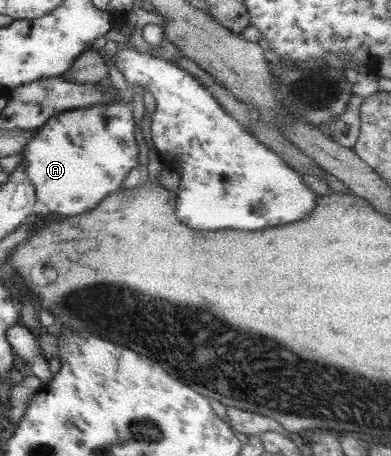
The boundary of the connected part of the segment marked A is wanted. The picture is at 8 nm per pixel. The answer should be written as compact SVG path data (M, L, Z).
M123 101L75 108L48 117L23 146L19 163L24 168L25 176L33 184L36 200L43 203L49 213L59 213L67 217L95 209L103 197L119 189L129 171L138 165L139 151L133 135L135 126L131 108Z

